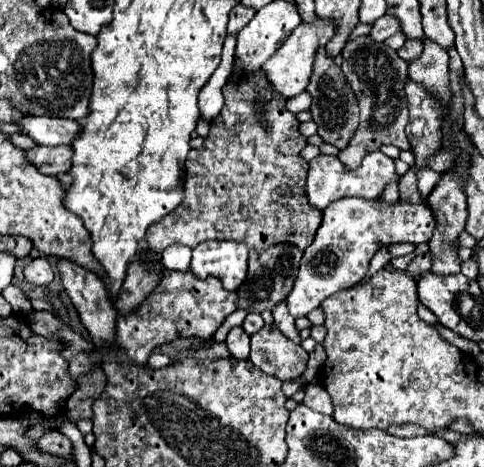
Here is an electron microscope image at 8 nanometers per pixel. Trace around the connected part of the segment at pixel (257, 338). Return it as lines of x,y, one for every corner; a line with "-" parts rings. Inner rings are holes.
265,325
251,335
251,363
265,373
273,373
281,381
295,379
303,373
309,353
301,345
287,339
275,325

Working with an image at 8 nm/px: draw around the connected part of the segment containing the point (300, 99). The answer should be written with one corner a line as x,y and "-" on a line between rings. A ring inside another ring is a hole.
307,91
295,95
295,97
291,97
291,99
287,101
287,109
289,109
291,113
299,113
299,111
305,111
305,109
309,109
309,107
311,107
311,97
309,97

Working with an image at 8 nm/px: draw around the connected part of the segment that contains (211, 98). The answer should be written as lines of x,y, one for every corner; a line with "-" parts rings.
227,35
225,45
223,45
223,61
217,67
215,75
209,79
209,83
199,93
199,111
201,111
201,119
205,121
211,121
221,111
221,105
223,105
221,89
227,83
227,77
231,73
233,51
235,51
235,37

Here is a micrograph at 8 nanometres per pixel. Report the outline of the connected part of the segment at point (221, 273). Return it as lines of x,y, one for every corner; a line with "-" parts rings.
203,241
193,249
191,271
199,279
213,275
225,289
235,291
247,275
247,251
237,241

